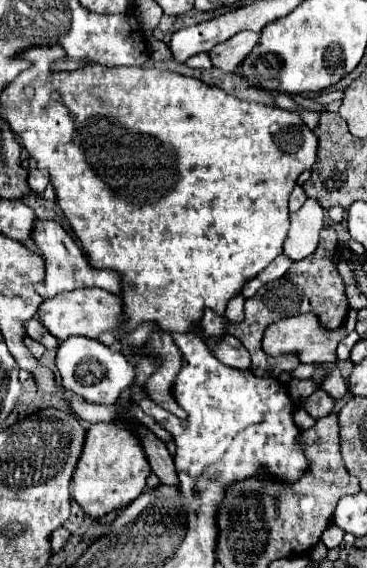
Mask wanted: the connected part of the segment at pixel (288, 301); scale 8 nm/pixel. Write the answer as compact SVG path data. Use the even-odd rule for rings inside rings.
M323 228L319 246L309 258L293 262L289 272L283 278L279 278L271 284L265 284L255 296L245 300L243 322L239 322L239 324L229 322L227 332L231 336L239 338L243 342L243 346L251 352L251 356L263 352L261 338L263 338L265 328L269 324L281 320L281 318L289 318L289 316L295 316L295 314L301 314L301 312L311 312L319 318L319 322L325 330L337 330L337 328L343 326L347 312L349 312L349 306L347 306L347 298L345 298L345 292L343 292L343 280L341 280L341 276L339 276L339 272L337 272L337 268L333 266L333 260L331 260L335 244L337 244L335 232L331 228Z

